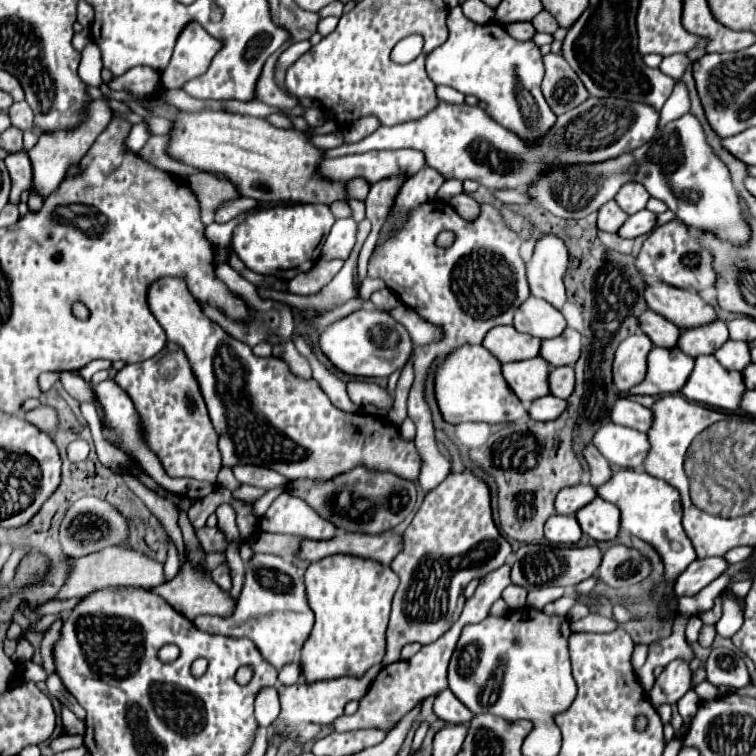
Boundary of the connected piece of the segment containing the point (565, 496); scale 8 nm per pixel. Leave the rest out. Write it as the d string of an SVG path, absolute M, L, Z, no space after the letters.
M578 484L572 488L564 488L556 496L556 512L558 514L576 514L580 508L590 504L596 498L596 490L590 484Z

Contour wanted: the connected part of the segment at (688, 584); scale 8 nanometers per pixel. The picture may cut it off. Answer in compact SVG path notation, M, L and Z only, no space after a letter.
M704 558L692 562L676 580L674 594L676 596L694 596L712 580L722 576L730 564L724 558Z

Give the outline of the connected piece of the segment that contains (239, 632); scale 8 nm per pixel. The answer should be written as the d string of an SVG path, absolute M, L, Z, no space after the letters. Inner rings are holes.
M254 554L250 564L246 564L244 588L236 602L232 618L200 615L193 621L194 625L207 633L234 638L248 638L256 644L262 658L270 662L276 670L296 662L300 648L304 646L310 630L314 626L314 612L306 602L304 582L298 576L298 568L288 564L284 558L274 554Z

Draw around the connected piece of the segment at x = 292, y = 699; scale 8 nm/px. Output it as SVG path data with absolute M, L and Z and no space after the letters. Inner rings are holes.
M372 666L372 670L366 672L366 676L362 678L338 678L338 680L324 680L324 682L314 682L314 684L294 684L294 686L280 686L278 694L280 694L280 702L282 702L282 712L280 716L272 722L274 728L274 736L270 740L270 744L276 742L276 746L280 746L292 732L296 732L300 728L300 724L304 722L316 722L316 724L330 724L332 720L336 720L338 716L344 714L344 706L350 700L360 700L366 690L370 688L372 680L376 678L376 674L380 672L382 666Z

